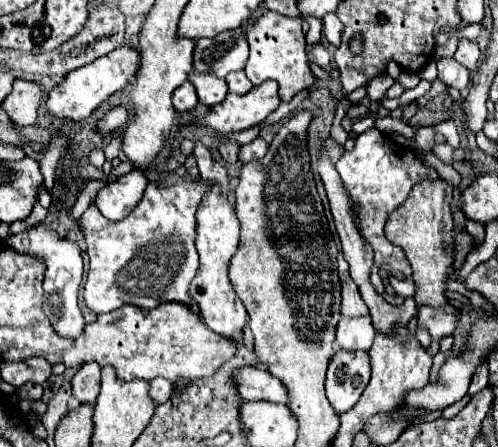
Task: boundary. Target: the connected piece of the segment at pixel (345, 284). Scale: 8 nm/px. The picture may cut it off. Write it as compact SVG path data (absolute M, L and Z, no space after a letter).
M338 255L338 275L342 283L342 303L340 311L344 317L362 317L368 315L366 303L362 303L362 297L358 295L358 287L354 287L354 281L350 279L348 273L348 263L344 261L342 255Z

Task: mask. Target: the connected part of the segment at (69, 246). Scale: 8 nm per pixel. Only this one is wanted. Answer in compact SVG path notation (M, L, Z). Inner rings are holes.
M38 225L30 231L24 231L20 235L14 235L6 241L12 249L20 253L28 253L32 257L42 257L46 263L46 275L44 275L44 303L42 309L48 315L54 331L62 337L76 339L84 331L84 317L78 307L78 287L82 281L82 251L76 241L62 239L54 231L46 229L44 225Z

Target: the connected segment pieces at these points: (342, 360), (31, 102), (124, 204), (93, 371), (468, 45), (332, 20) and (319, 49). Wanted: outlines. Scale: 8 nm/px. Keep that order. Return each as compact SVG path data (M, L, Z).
M338 351L326 375L326 395L334 411L340 415L354 407L370 381L370 357L366 351Z
M16 79L12 93L2 103L6 115L10 115L10 121L20 127L34 125L36 115L38 115L38 107L42 101L42 93L44 91L38 83Z
M132 169L128 175L122 175L112 185L104 187L96 199L94 205L100 209L102 215L110 221L122 221L142 199L142 193L148 185L148 179L144 171Z
M86 363L78 369L78 373L72 379L72 395L80 401L80 403L96 403L100 391L100 367L98 363Z
M460 41L458 43L458 51L454 53L454 59L458 63L462 63L468 71L476 71L478 67L478 61L480 61L480 49L478 49L478 43L476 41Z
M328 13L322 17L322 29L324 29L324 37L332 43L332 45L340 45L340 39L342 39L342 21L336 17L336 13Z
M324 45L312 47L312 49L308 51L308 57L310 57L314 63L318 63L320 67L328 67L328 65L330 65L330 55L328 55L328 51L326 51Z

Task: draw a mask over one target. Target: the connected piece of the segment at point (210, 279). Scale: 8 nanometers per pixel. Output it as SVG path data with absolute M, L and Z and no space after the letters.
M196 141L196 149L192 155L196 157L200 177L204 183L210 185L210 191L204 197L204 203L196 211L196 251L200 255L200 267L196 271L196 277L190 283L190 295L200 307L204 323L212 331L240 341L242 329L246 323L246 309L244 309L244 303L238 299L234 285L230 283L230 277L228 277L228 265L232 255L238 249L238 235L240 235L240 223L238 223L234 205L228 199L230 175L222 163L212 159L210 151L200 141Z

